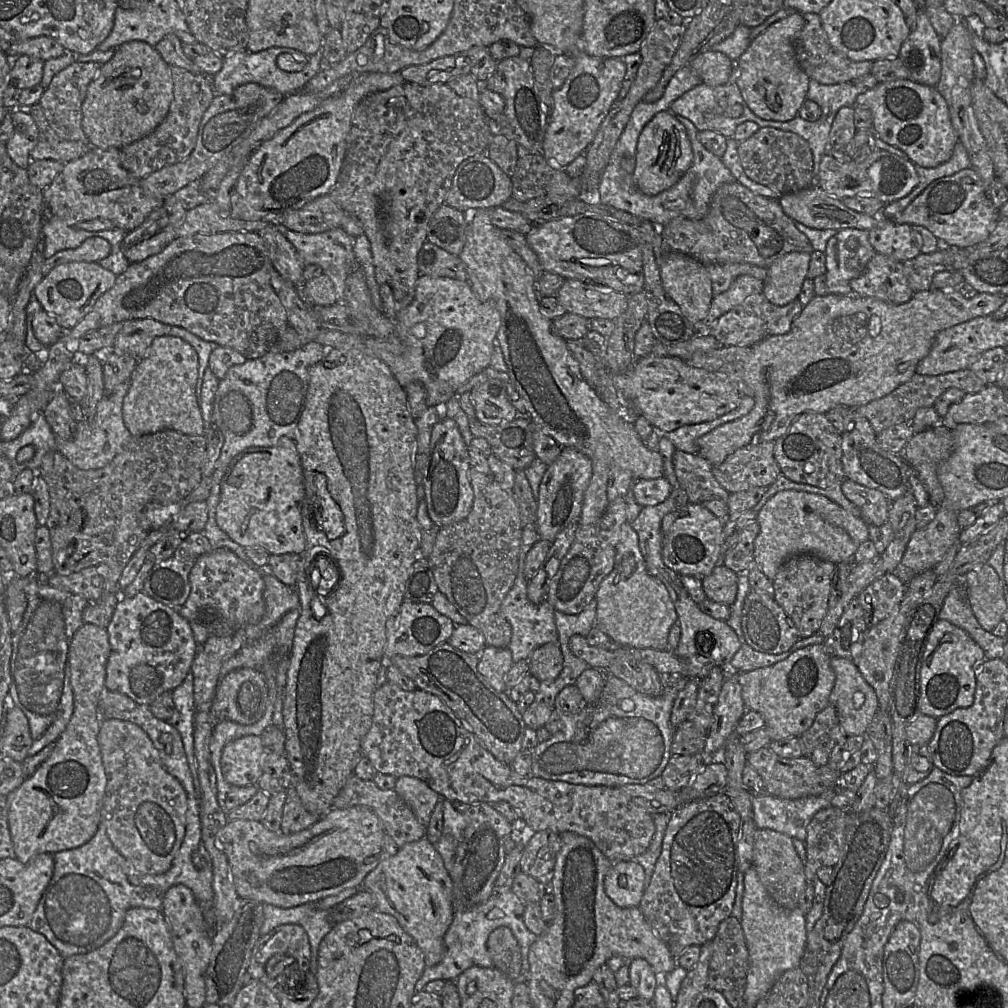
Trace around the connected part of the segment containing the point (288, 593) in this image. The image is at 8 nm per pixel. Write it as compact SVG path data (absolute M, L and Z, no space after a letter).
M260 569L264 580L264 600L266 611L258 626L273 627L290 610L299 608L299 598L295 587L277 579L268 569Z

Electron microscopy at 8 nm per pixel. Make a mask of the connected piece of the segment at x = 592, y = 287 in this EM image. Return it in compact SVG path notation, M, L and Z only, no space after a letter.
M576 279L565 280L556 297L567 313L579 315L587 320L614 321L628 306L628 296L605 285Z

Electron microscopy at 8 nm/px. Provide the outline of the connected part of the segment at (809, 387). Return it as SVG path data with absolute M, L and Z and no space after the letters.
M964 287L964 289L968 292L965 292L965 290L960 290L959 288L949 290L930 289L917 291L914 292L912 298L908 302L903 304L891 304L874 297L862 297L856 294L828 294L826 296L815 295L811 301L803 307L800 314L794 319L788 333L768 336L767 338L750 347L750 353L747 357L747 362L744 367L744 381L753 392L754 406L750 412L743 417L725 423L698 438L698 454L707 459L712 467L717 466L721 464L727 456L735 452L737 449L746 446L752 441L777 440L787 431L792 421L798 415L804 412L825 414L830 409L838 406L857 408L873 400L886 396L898 386L910 380L911 377L916 373L916 366L924 357L928 355L933 340L938 332L976 317L992 315L1004 303L1006 297L1000 294L977 292L973 289L970 289L969 287Z

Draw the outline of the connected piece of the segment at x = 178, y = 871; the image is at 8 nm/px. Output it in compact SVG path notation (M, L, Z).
M180 733L168 734L171 734L172 742L163 743L160 737L155 748L164 768L179 781L187 795L182 845L168 871L159 875L143 874L114 848L104 824L100 822L97 832L87 843L53 854L52 878L27 927L44 935L64 959L104 945L120 930L125 914L131 908L142 907L162 912L166 892L177 884L188 887L200 905L213 905L212 860L204 869L197 869L193 864L193 853L201 842L200 804L195 796L193 777Z

